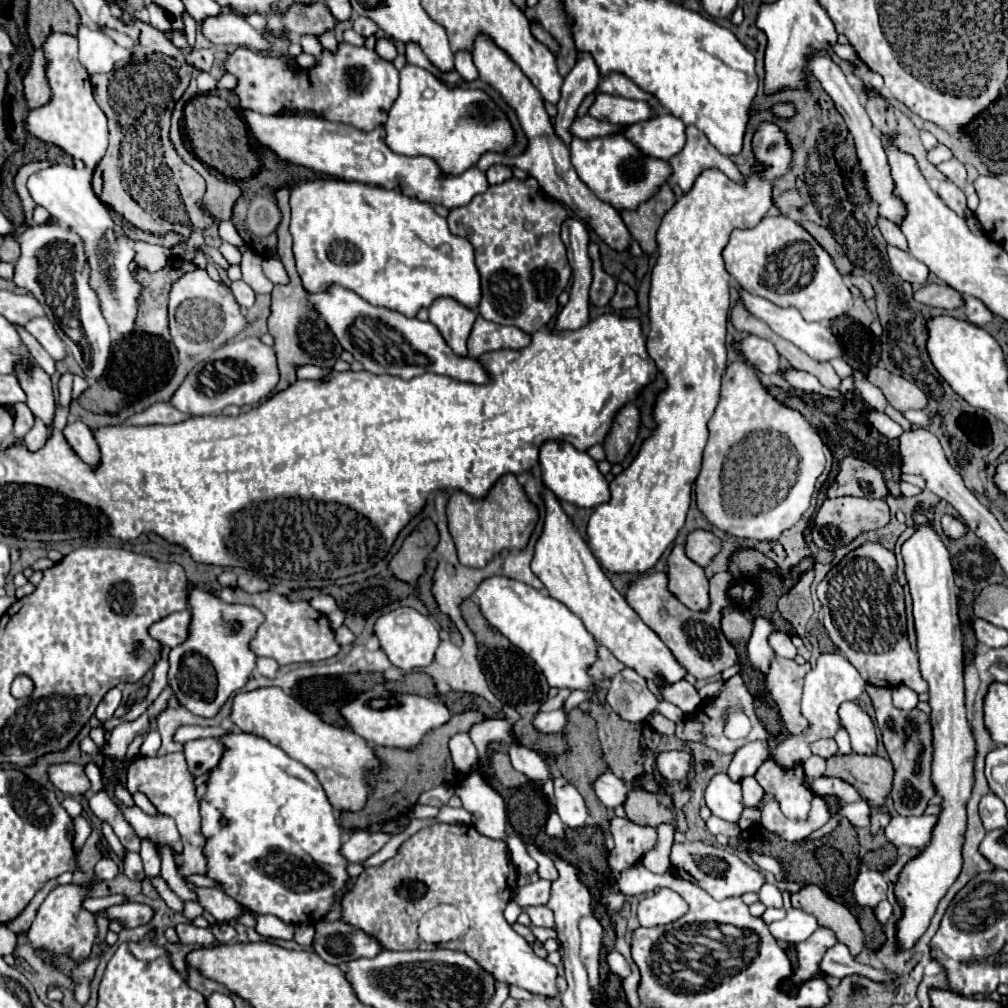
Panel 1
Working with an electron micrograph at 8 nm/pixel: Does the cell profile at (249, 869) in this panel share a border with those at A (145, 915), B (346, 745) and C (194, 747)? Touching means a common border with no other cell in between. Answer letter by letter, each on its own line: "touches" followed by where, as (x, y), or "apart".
A: apart
B: touches (297, 761)
C: touches (220, 755)

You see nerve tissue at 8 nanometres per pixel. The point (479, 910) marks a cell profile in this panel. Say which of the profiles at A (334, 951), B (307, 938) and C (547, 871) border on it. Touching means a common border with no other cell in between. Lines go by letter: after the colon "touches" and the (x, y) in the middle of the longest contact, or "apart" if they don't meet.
A: touches (363, 931)
B: apart
C: apart

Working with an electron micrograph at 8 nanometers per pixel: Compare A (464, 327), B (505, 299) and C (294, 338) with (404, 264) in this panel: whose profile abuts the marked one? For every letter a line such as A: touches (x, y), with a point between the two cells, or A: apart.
A: touches (453, 299)
B: touches (473, 255)
C: touches (292, 243)

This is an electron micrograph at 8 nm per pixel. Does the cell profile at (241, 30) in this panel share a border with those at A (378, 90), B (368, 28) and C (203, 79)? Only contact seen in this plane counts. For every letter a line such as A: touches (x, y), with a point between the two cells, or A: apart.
A: touches (251, 48)
B: apart
C: apart

